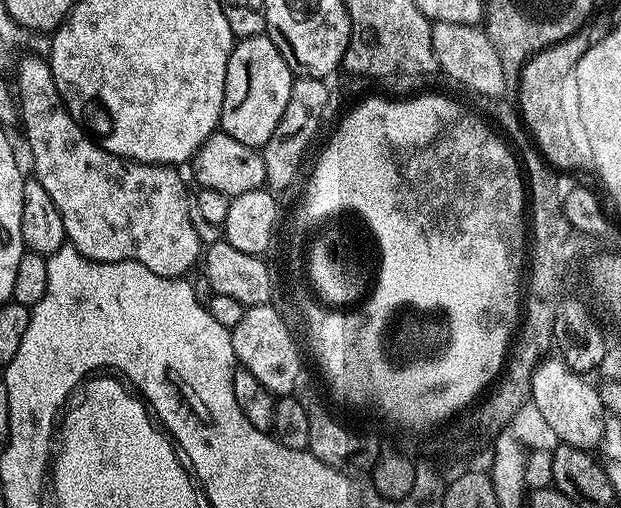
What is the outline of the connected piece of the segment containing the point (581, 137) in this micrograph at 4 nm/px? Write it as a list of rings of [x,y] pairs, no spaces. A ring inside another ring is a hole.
[[[580,30],[568,39],[552,44],[544,51],[537,53],[525,63],[520,73],[519,115],[536,148],[548,164],[557,169],[591,169],[593,167],[590,138],[586,138],[586,126],[582,126],[578,82],[576,81],[578,62],[582,54],[586,54],[586,50],[590,50],[594,42],[594,36],[586,31]]]

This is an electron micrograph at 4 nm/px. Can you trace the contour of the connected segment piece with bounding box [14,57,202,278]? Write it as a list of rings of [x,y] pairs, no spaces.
[[[27,57],[21,61],[19,68],[20,73],[16,76],[16,84],[14,80],[14,88],[18,93],[18,120],[21,125],[24,123],[24,136],[28,139],[25,140],[26,147],[34,154],[34,178],[42,186],[42,190],[46,190],[46,194],[50,194],[50,198],[54,198],[54,206],[58,206],[58,214],[62,214],[62,226],[64,227],[67,243],[91,260],[97,260],[98,262],[133,260],[142,266],[146,266],[146,270],[154,270],[154,274],[162,274],[163,276],[180,278],[188,274],[184,272],[190,271],[195,264],[197,267],[198,261],[202,256],[202,243],[200,244],[200,236],[196,233],[195,226],[192,225],[194,208],[190,203],[190,192],[188,196],[188,188],[184,185],[183,178],[176,173],[179,171],[167,164],[143,164],[137,160],[124,160],[120,156],[110,154],[105,148],[100,147],[99,143],[68,113],[64,103],[60,100],[56,83],[52,77],[52,65],[47,59]]]

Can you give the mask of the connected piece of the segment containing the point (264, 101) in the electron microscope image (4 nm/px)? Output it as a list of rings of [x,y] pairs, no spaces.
[[[267,34],[237,39],[230,62],[226,62],[219,131],[242,142],[242,146],[263,149],[264,144],[270,142],[270,134],[274,134],[274,126],[278,126],[278,118],[282,118],[282,110],[286,110],[286,102],[290,102],[293,79],[290,66]]]

